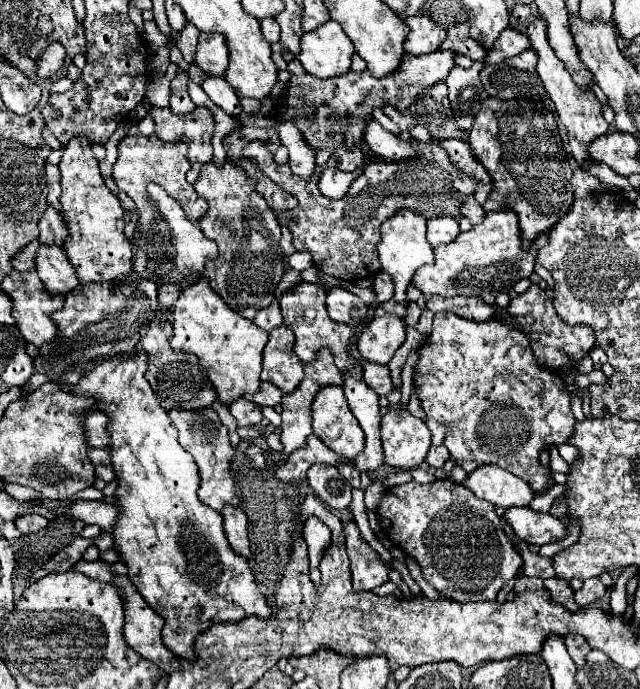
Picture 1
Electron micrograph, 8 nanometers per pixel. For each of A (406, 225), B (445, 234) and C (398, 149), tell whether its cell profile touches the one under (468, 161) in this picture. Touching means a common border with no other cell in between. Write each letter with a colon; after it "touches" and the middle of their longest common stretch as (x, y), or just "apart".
A: apart
B: apart
C: apart

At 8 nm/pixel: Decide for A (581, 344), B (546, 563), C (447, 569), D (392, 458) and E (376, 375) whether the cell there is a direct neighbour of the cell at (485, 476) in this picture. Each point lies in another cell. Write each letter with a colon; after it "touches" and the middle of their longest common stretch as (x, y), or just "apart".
A: apart
B: apart
C: touches (478, 497)
D: apart
E: apart

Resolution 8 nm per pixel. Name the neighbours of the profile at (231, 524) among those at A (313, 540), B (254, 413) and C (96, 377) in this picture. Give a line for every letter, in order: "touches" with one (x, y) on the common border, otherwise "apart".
A: apart
B: apart
C: touches (228, 540)

